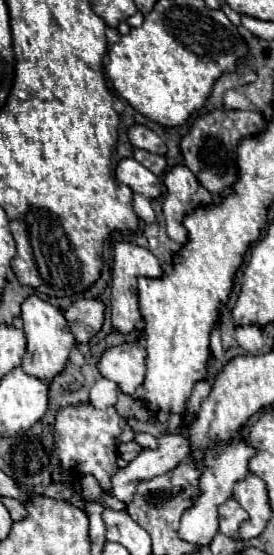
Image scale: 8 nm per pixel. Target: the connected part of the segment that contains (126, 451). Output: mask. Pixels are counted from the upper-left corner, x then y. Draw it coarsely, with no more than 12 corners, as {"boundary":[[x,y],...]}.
{"boundary":[[135,441],[122,443],[118,453],[127,463],[143,450]]}

